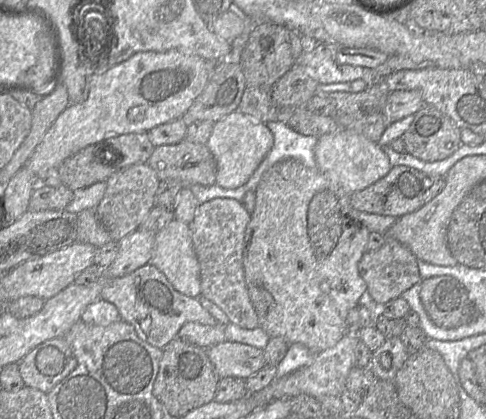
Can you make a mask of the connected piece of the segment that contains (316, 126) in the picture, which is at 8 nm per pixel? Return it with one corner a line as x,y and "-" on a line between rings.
295,64
270,89
272,103
278,108
278,121
285,123
295,132
304,136
321,137
340,127
334,118
319,116
309,112
305,104
316,94
319,83
302,64

